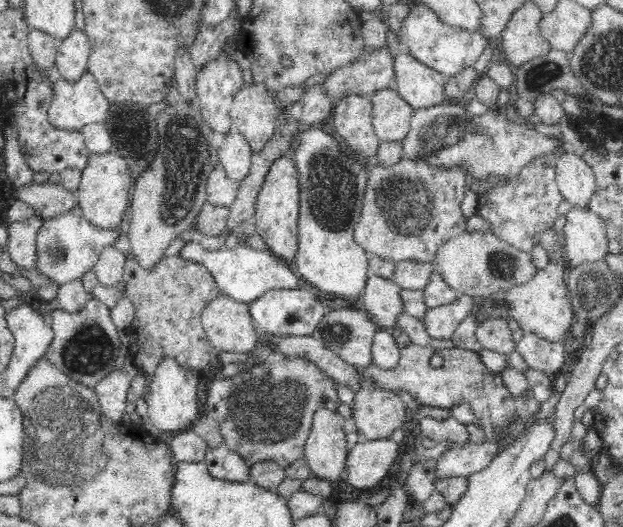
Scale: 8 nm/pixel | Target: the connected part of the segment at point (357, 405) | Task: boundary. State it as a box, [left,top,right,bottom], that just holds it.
[353,387,410,439]

